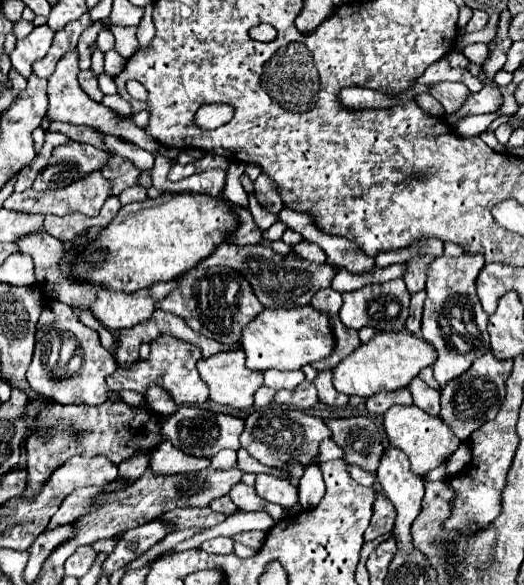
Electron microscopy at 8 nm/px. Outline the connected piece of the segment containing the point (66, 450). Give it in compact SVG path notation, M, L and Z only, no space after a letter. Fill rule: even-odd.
M105 401L99 407L89 405L59 405L51 407L51 413L43 413L39 417L39 425L35 425L35 433L31 433L29 441L25 441L27 451L27 473L29 487L25 489L25 497L33 497L35 491L41 489L43 481L51 475L55 465L71 459L73 455L105 455L111 463L119 465L135 451L149 451L163 439L159 437L159 415L153 411L145 411L143 407L129 407L119 401Z

